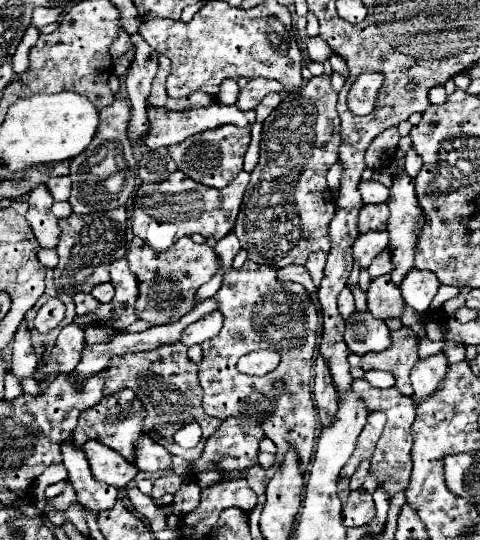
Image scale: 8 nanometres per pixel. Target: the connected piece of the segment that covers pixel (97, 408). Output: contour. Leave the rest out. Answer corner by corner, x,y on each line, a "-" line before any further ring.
125,387
125,389
117,391
115,395
103,397
97,405
85,409
79,415
79,423
73,431
73,439
75,439
75,443
79,443
79,447
83,447
85,441
95,439
95,441
115,449
121,457
127,459
129,465
135,465
135,443
145,433
145,429
143,429
145,417
147,417
147,411
145,411
143,403
139,401
139,397
131,389

